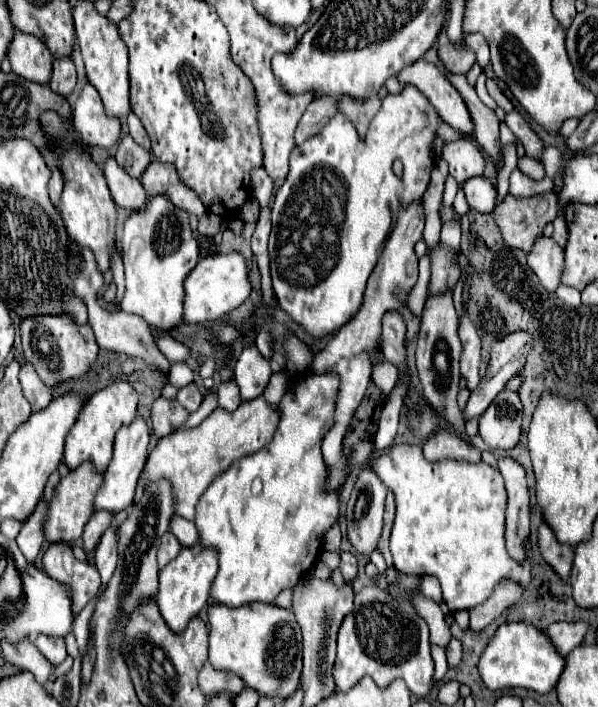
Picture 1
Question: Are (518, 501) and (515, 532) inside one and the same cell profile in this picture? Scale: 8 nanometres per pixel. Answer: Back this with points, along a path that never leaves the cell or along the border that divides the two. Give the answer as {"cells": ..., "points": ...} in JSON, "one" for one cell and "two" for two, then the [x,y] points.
{"cells":"one","points":[[513,511]]}

